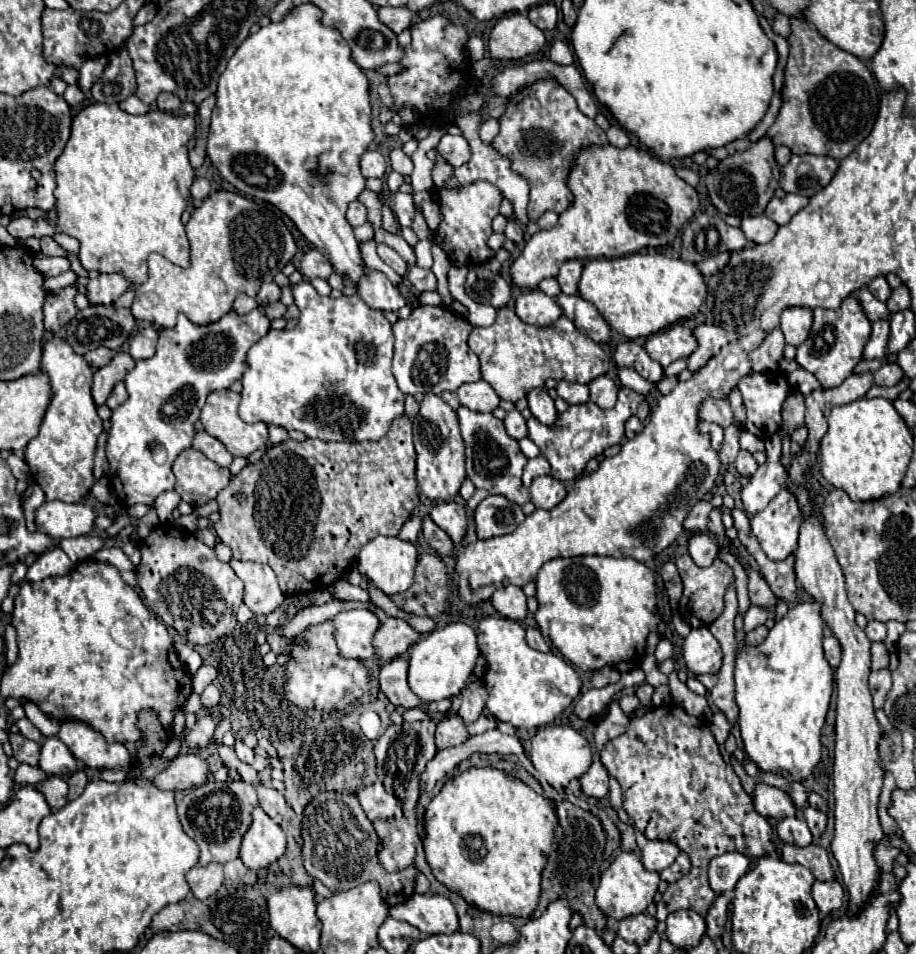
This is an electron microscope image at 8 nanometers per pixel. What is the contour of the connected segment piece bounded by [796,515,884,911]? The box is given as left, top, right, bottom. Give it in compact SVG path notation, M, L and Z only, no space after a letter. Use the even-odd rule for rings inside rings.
M804 517L796 549L796 579L826 613L824 623L832 629L842 647L842 663L836 669L836 722L834 755L834 839L832 853L844 875L850 893L850 909L856 911L868 897L878 881L878 863L874 859L874 841L884 837L878 821L878 795L882 789L884 771L878 759L880 725L874 717L872 695L868 689L870 675L870 641L854 621L854 609L846 597L844 575L834 557L834 551L824 537L822 517Z

